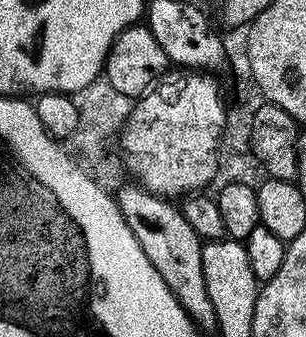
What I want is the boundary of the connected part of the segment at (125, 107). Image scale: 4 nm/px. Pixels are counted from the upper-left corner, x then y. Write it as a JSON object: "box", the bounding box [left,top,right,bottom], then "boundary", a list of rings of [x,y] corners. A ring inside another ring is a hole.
{"box":[72,77,133,191],"boundary":[[[99,77],[92,84],[88,84],[82,91],[74,95],[79,111],[79,125],[75,129],[72,144],[79,158],[89,166],[95,165],[93,177],[100,186],[109,191],[115,191],[123,184],[122,157],[119,150],[124,125],[132,113],[133,100],[123,95],[110,85],[107,78]],[[120,156],[120,157],[119,157]],[[121,161],[121,165],[120,165]]]}

